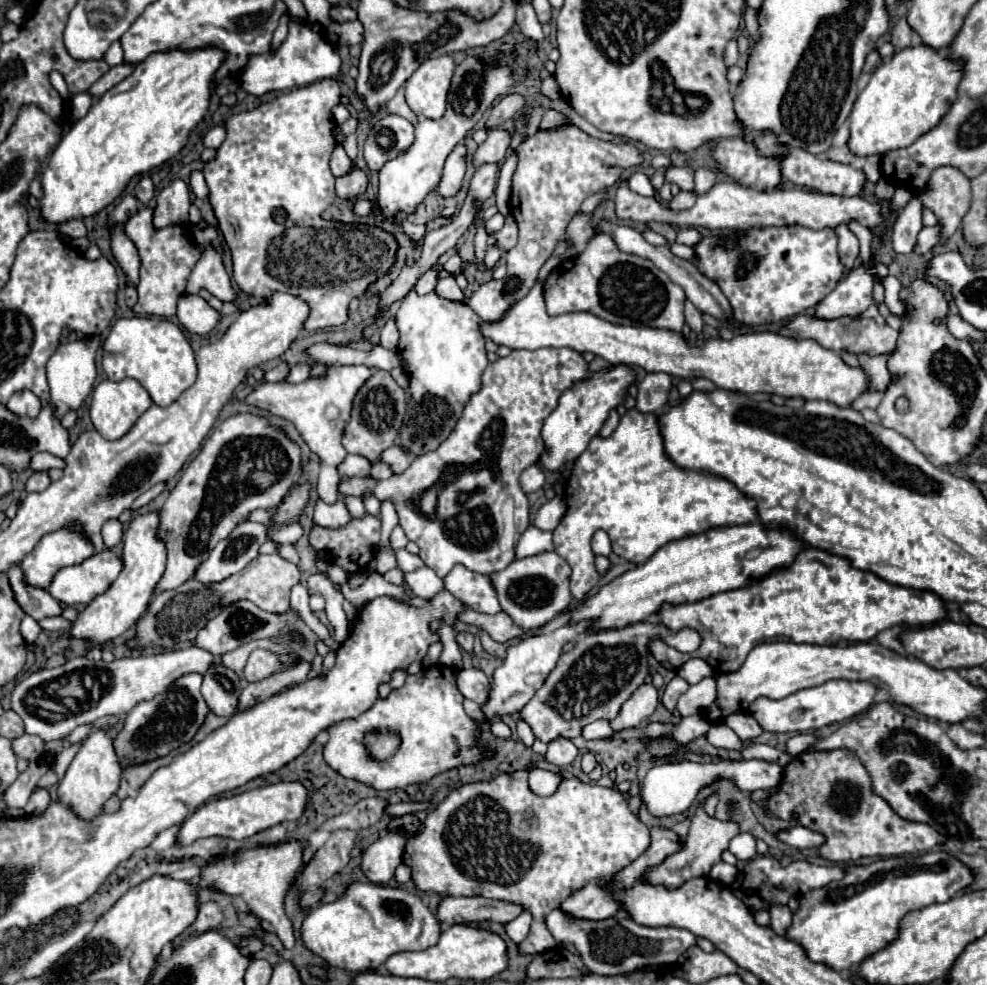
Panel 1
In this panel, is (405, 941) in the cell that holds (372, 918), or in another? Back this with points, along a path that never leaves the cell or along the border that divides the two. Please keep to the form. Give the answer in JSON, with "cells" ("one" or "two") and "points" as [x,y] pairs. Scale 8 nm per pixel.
{"cells":"one","points":[[390,923]]}

